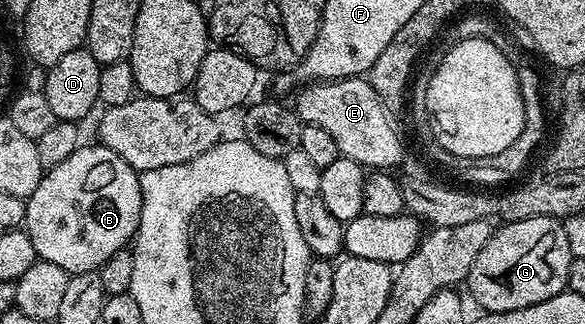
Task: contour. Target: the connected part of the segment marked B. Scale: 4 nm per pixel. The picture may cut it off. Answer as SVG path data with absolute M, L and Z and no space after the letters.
M99 144L81 145L80 149L74 152L74 156L69 156L67 160L62 160L62 164L58 164L53 170L44 170L43 178L34 189L32 195L26 199L26 216L24 217L23 229L27 231L37 259L41 262L49 262L50 264L58 264L58 268L62 268L69 274L91 274L99 271L102 264L106 264L106 260L110 260L110 256L114 256L114 252L125 249L135 239L136 229L140 223L142 216L142 192L140 191L140 174L133 170L130 164L126 164L126 160L122 160L122 156L118 156L118 152L114 152L110 148Z

